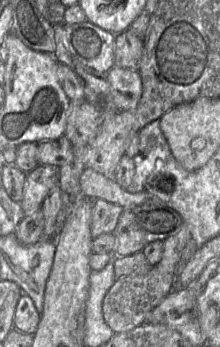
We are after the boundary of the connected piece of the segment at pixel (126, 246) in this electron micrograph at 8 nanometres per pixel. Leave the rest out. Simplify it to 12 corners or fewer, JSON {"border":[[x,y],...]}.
{"border":[[158,198],[123,209],[114,257],[176,234],[180,214]]}

